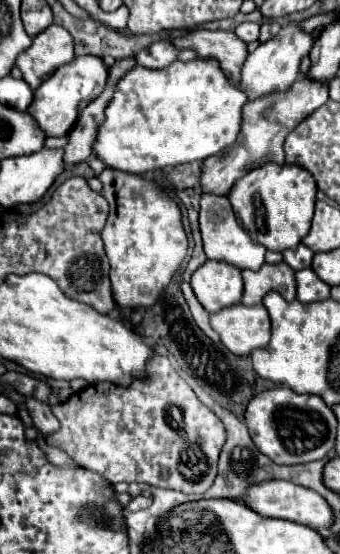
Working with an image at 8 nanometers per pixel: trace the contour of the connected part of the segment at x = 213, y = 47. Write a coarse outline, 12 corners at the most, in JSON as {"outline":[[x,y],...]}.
{"outline":[[194,28],[170,38],[174,48],[218,60],[224,76],[238,84],[248,56],[234,32]]}

